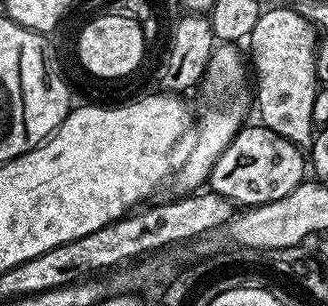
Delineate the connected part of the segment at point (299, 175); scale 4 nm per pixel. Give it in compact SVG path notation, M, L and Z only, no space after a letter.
M261 123L249 125L239 129L232 143L224 147L212 167L208 182L209 192L219 193L238 207L284 199L288 191L302 184L308 173L308 161L301 148Z

